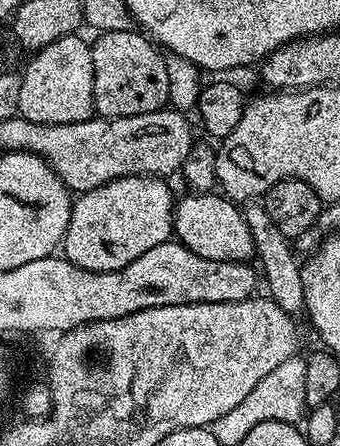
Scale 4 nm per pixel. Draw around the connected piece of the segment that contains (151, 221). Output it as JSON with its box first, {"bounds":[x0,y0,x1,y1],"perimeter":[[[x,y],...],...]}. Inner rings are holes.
{"bounds":[62,174,174,270],"perimeter":[[[132,174],[128,178],[115,178],[105,186],[83,191],[72,203],[72,215],[62,243],[63,257],[87,270],[121,270],[126,264],[138,260],[142,252],[150,252],[150,248],[169,241],[174,234],[174,197],[164,182],[167,181],[160,176]]]}

